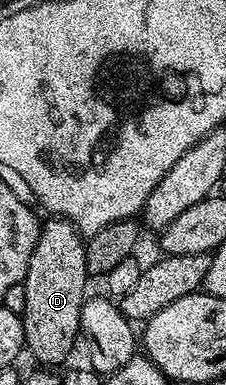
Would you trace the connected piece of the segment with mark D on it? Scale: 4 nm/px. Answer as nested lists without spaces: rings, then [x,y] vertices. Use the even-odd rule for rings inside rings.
[[[51,216],[50,222],[42,225],[36,247],[32,251],[32,259],[28,263],[26,280],[24,282],[24,311],[22,322],[24,323],[24,335],[26,336],[26,349],[39,362],[42,367],[58,367],[69,358],[73,351],[73,345],[80,337],[81,309],[87,299],[85,293],[86,271],[86,243],[83,234],[71,221],[65,221],[62,217]]]

